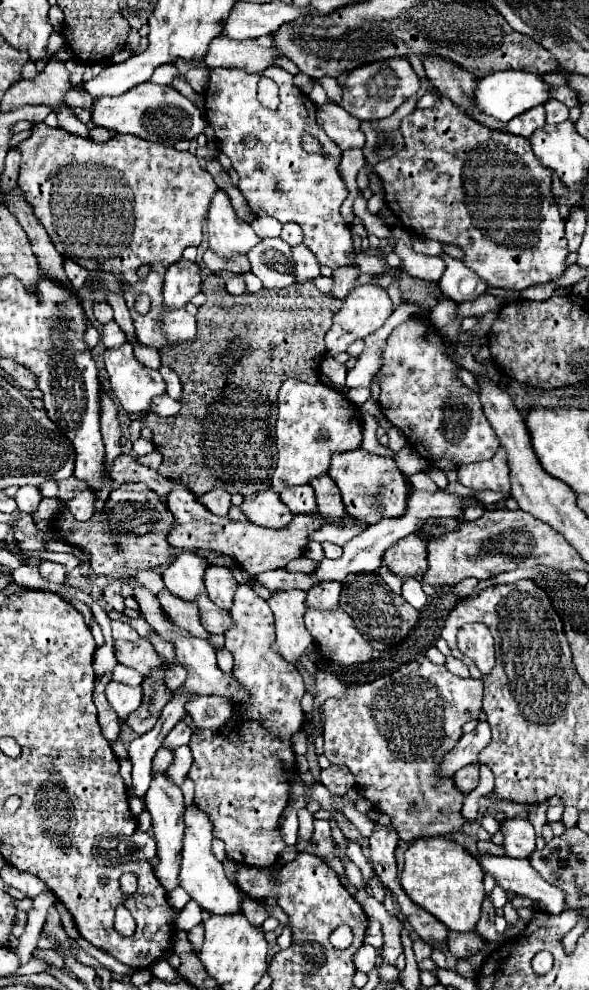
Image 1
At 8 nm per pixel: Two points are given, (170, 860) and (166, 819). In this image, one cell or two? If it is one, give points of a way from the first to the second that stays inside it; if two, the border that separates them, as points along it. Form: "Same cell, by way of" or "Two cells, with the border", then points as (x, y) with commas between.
Same cell, by way of (164, 839)

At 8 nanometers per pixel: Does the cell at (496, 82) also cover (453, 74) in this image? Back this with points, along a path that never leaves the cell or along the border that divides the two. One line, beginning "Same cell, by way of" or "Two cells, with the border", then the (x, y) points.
Two cells, with the border (474, 78), (474, 108), (480, 114), (485, 114), (489, 117), (494, 117), (494, 120), (506, 124)

